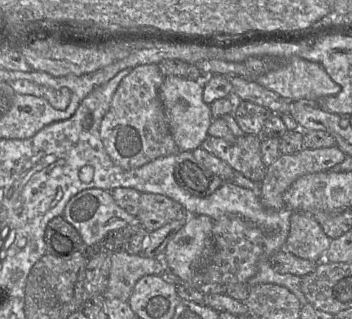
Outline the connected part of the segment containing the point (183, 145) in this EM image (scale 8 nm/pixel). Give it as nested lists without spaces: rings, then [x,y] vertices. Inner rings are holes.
[[[165,76],[159,95],[179,152],[193,151],[201,147],[213,121],[210,105],[203,101],[203,81],[188,80],[180,76]]]

